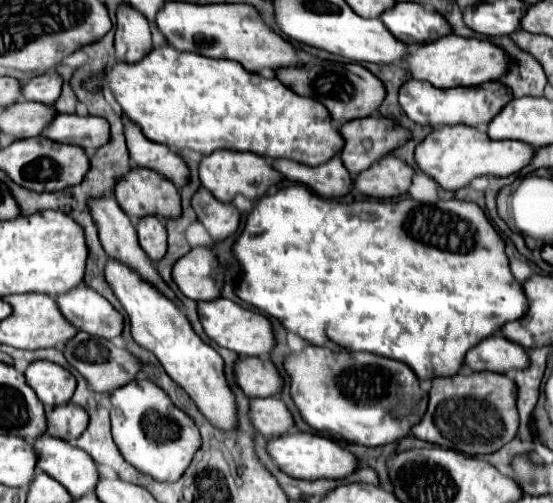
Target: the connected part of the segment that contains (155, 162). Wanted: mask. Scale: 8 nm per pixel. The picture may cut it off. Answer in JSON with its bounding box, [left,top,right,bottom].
[125,124,189,188]

